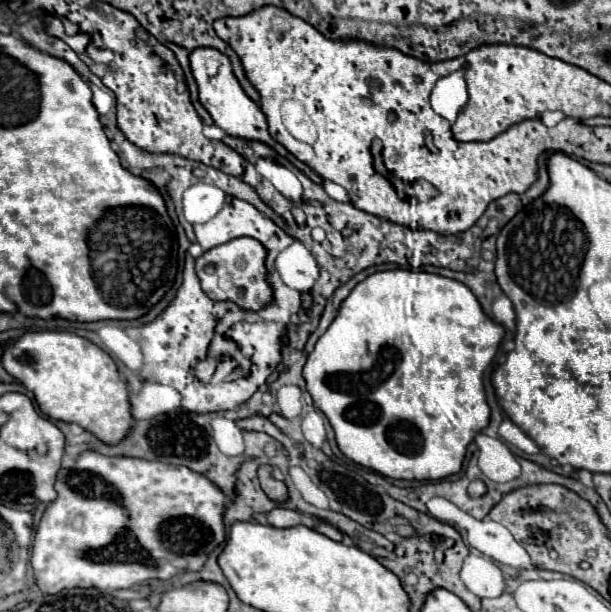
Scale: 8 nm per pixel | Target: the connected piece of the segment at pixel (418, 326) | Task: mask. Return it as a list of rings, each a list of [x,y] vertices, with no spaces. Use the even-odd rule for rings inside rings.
[[[408,269],[378,271],[370,277],[366,277],[364,281],[360,281],[352,289],[348,299],[342,301],[338,317],[332,321],[328,331],[318,339],[314,351],[308,355],[308,361],[304,365],[306,391],[312,395],[314,405],[328,417],[328,421],[336,433],[336,443],[348,459],[384,475],[384,477],[390,477],[390,479],[440,481],[440,479],[460,473],[468,445],[490,423],[490,407],[488,407],[486,395],[484,395],[482,373],[494,359],[502,337],[504,337],[504,327],[484,315],[478,299],[464,283],[426,271],[408,271]]]

